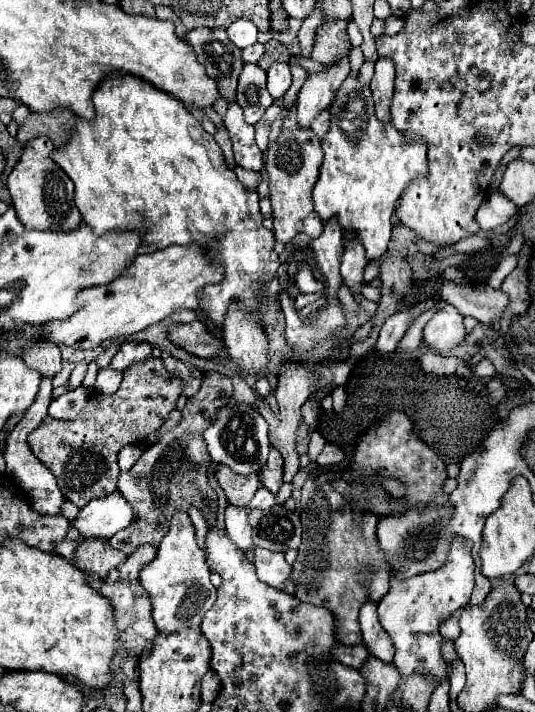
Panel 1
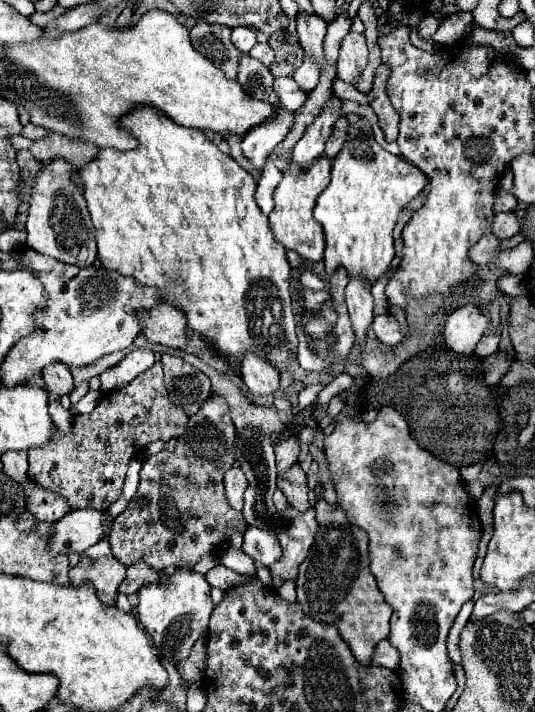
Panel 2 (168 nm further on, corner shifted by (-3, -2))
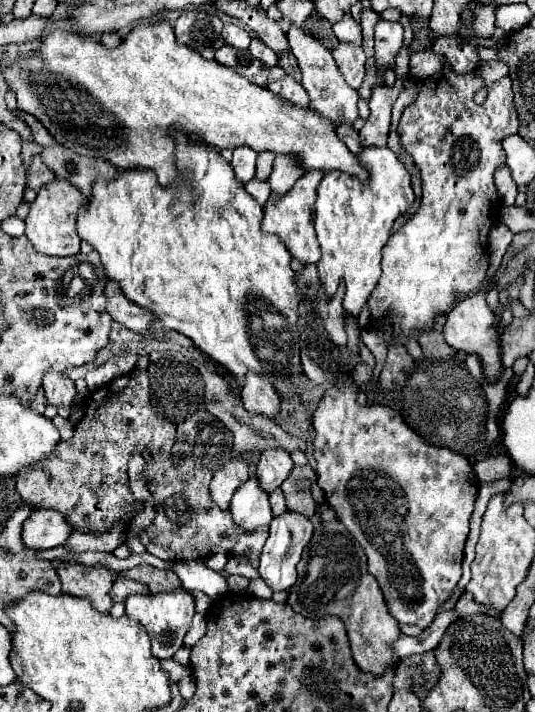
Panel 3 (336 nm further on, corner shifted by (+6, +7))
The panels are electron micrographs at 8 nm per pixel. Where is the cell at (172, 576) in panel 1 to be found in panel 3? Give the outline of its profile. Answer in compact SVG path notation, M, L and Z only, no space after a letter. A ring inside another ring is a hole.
M182 586L170 588L162 594L130 594L130 598L126 600L126 614L146 628L152 642L152 654L158 660L172 658L176 650L182 646L184 636L190 628L194 616L194 596Z

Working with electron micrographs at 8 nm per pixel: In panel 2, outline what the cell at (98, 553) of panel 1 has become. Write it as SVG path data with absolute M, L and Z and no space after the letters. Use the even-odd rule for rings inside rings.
M81 557L81 561L69 571L69 577L75 587L89 581L105 605L115 605L117 587L125 577L125 569L127 567L119 563L115 557L99 557L99 559Z

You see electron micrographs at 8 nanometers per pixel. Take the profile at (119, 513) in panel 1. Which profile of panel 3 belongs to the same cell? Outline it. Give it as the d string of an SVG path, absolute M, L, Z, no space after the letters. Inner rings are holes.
M38 508L24 522L22 540L30 548L48 550L48 548L66 544L66 540L70 538L72 532L74 532L74 528L66 520L66 516L62 516L62 512Z

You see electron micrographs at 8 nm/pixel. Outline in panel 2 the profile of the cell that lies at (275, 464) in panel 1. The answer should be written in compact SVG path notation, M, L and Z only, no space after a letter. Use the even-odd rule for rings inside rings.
M295 463L289 471L285 471L277 477L277 487L285 493L289 505L295 507L297 511L309 509L309 487L307 487L307 483L309 483L307 473L299 467L299 463Z

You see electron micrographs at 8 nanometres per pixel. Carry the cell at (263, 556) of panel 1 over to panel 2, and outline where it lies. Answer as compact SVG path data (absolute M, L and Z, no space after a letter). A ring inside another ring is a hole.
M247 527L243 537L243 551L261 565L273 565L281 557L281 547L275 533L267 533L267 529Z

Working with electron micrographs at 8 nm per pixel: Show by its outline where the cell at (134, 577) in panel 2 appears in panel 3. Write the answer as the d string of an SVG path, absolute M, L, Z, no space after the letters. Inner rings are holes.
M118 576L118 578L114 580L114 586L112 586L112 590L110 590L110 596L112 596L114 602L118 602L118 600L126 600L128 594L146 594L146 592L148 592L146 584L134 582L134 580L124 578L124 576Z

